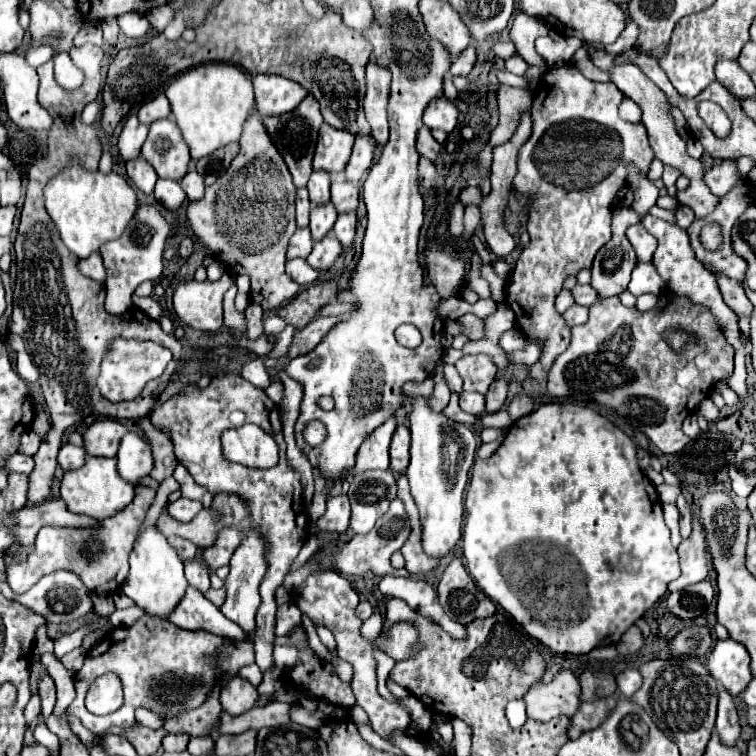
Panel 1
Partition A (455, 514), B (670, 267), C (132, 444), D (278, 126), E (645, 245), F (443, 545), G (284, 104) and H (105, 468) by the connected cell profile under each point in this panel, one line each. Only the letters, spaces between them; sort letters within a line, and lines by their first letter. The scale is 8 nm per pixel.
A F
B
C
D
E
G
H

